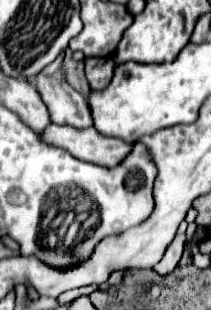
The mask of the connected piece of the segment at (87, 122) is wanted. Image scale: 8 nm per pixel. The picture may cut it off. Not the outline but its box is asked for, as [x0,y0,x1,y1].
[36,55,94,129]

